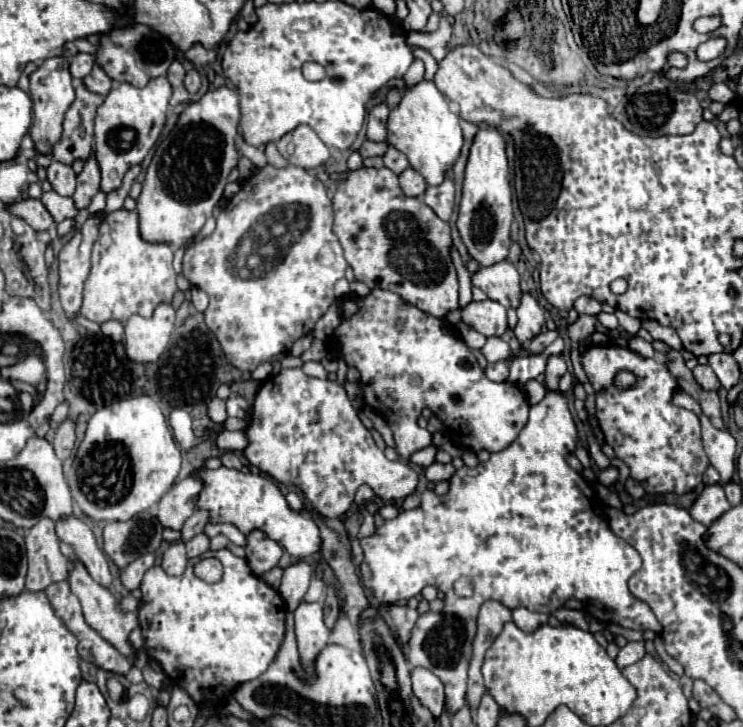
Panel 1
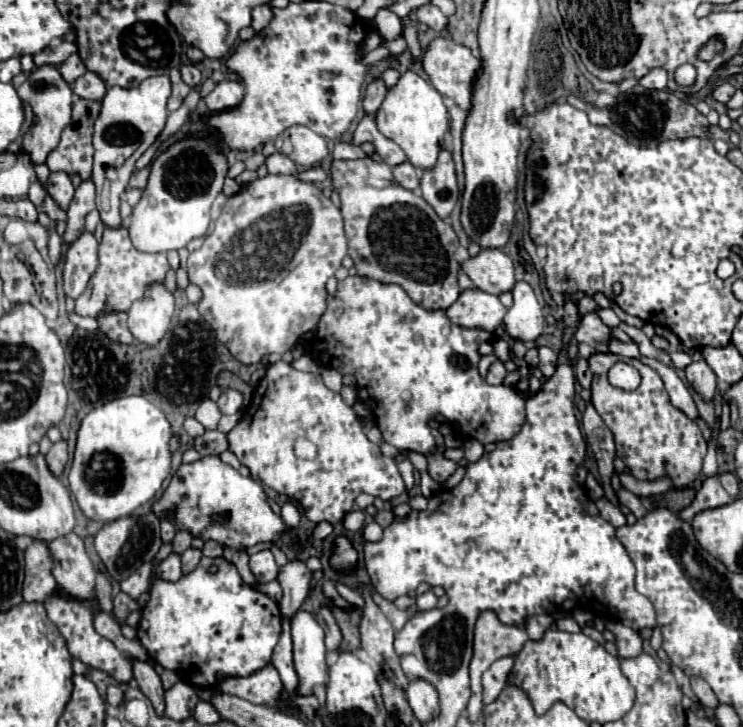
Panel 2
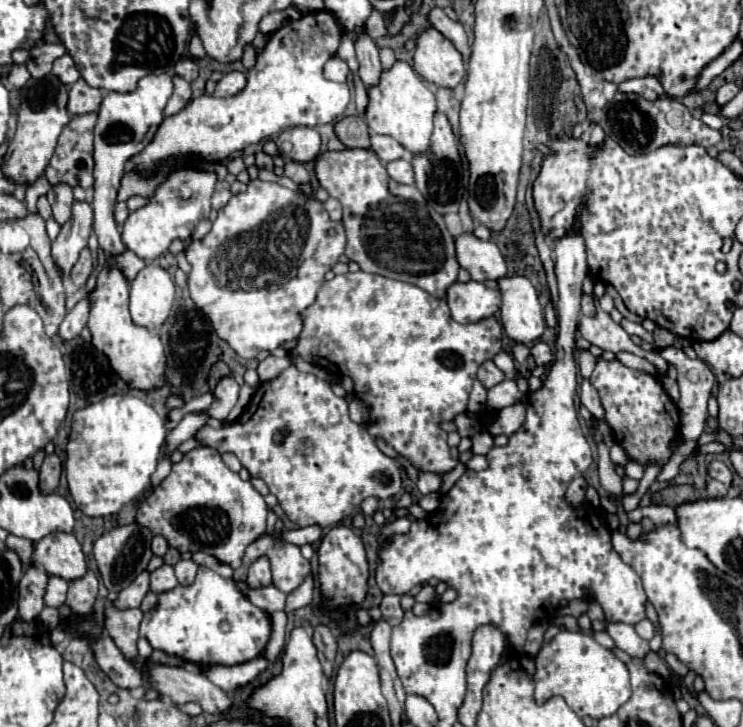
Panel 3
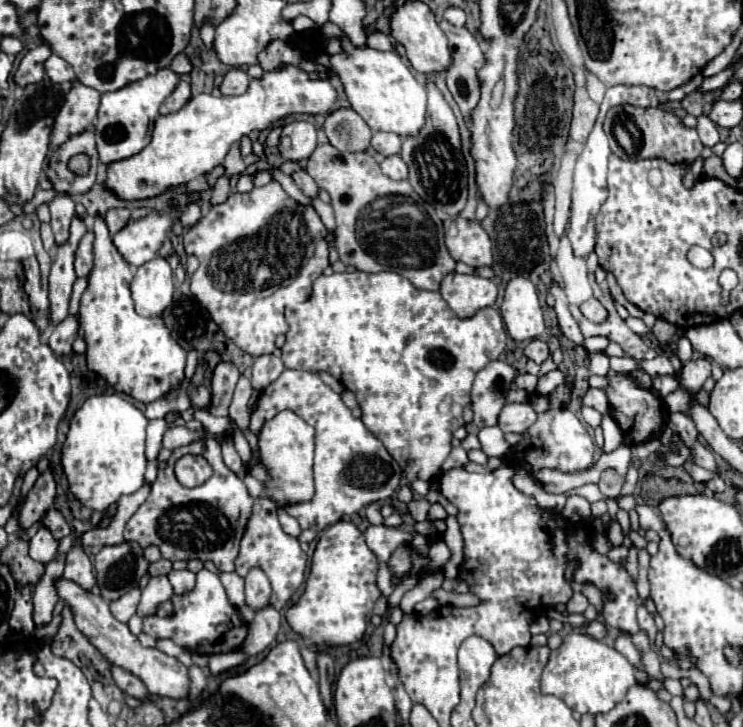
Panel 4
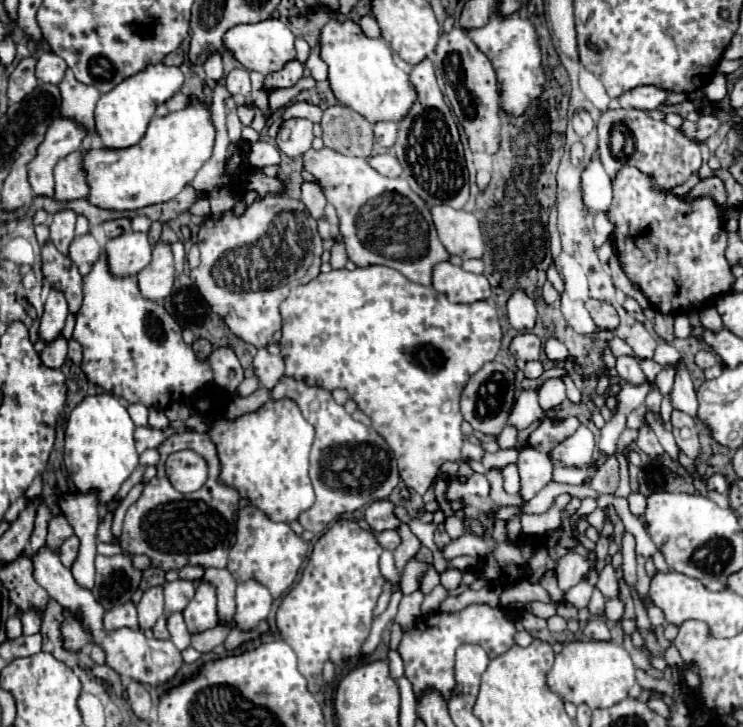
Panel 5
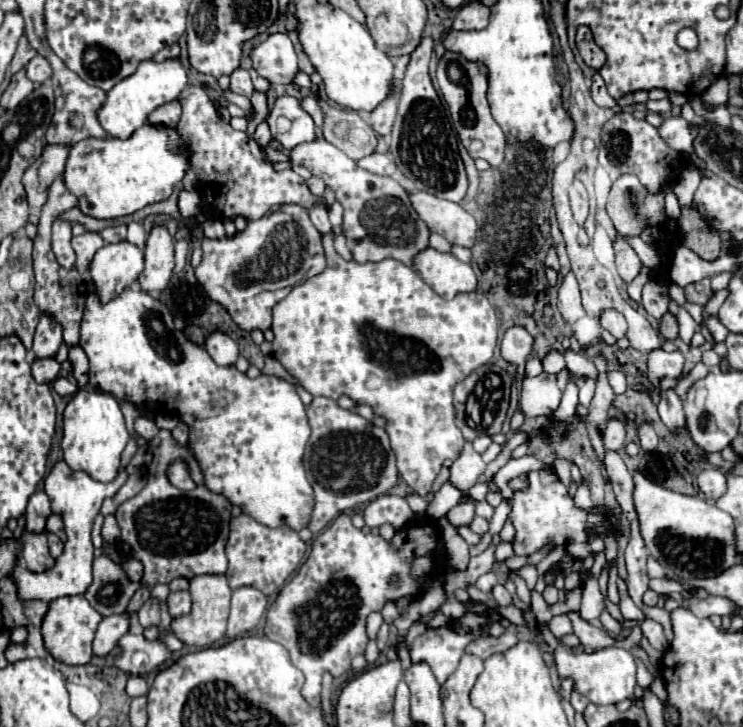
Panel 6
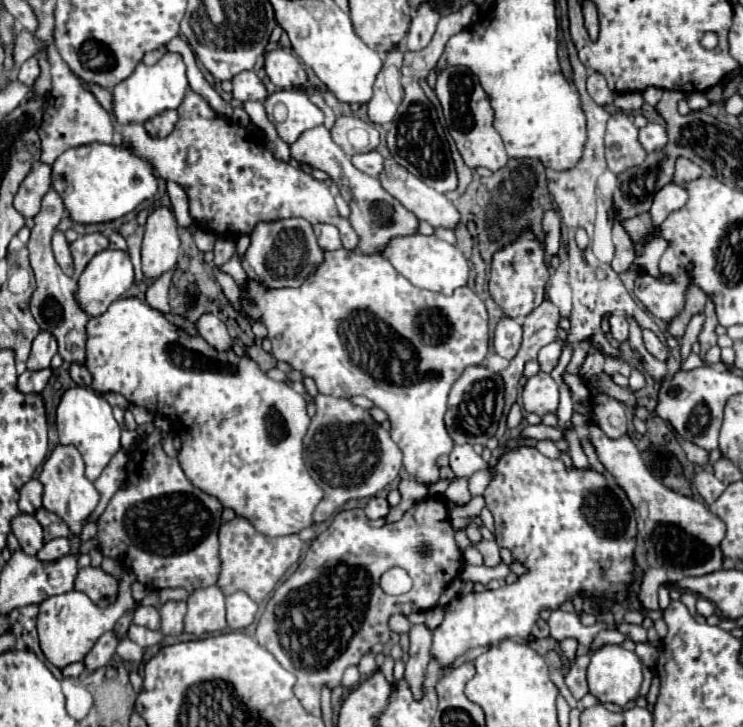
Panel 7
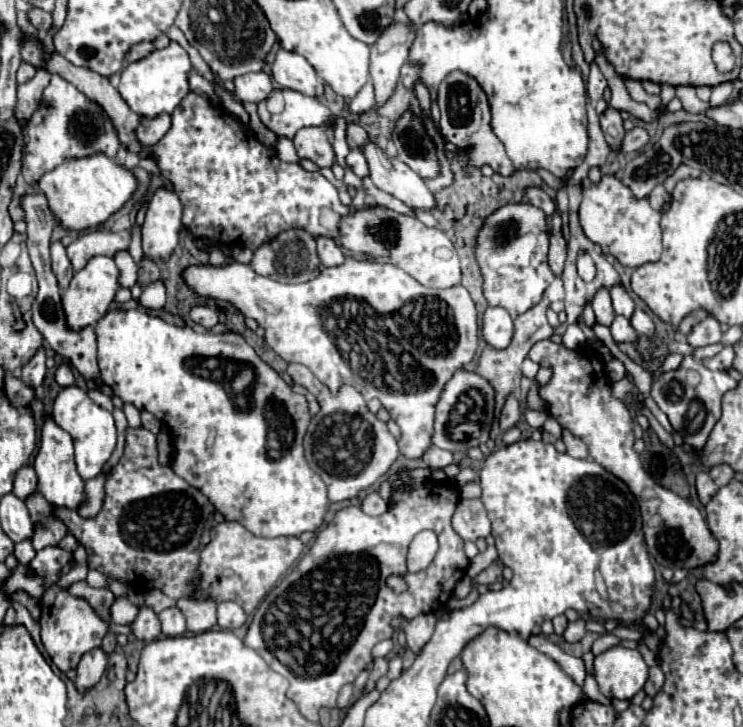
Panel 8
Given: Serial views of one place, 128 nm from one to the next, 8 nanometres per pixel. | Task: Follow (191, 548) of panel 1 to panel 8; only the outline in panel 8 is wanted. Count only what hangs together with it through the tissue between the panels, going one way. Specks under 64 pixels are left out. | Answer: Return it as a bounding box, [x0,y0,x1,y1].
[158,606,186,636]

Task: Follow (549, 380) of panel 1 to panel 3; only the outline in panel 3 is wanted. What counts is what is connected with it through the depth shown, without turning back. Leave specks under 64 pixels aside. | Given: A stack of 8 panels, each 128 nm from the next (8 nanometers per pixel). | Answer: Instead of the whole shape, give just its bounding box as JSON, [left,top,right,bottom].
[530,342,552,366]

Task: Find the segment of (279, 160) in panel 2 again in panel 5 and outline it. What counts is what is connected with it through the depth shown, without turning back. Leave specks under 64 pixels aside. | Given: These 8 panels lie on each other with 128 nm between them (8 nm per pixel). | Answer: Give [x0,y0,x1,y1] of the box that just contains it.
[302,182,326,220]

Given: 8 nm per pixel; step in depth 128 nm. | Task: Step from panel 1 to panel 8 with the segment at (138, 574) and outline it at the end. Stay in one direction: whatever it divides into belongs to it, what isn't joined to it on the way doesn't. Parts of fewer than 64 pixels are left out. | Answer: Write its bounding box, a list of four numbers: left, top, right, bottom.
[74,648,108,694]

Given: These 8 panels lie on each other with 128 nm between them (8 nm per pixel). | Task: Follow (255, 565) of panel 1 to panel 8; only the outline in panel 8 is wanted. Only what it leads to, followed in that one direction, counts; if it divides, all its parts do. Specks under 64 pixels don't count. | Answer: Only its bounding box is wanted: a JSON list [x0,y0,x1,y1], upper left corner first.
[216,602,246,630]

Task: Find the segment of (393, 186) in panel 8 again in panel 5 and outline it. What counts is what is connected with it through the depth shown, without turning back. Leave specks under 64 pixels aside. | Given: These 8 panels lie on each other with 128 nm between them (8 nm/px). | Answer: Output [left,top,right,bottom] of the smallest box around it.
[430,204,484,260]

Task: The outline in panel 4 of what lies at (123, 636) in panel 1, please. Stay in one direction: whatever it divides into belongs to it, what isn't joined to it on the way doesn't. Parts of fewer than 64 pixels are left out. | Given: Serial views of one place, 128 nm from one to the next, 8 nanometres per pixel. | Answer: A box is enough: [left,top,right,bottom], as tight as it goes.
[30,526,58,564]

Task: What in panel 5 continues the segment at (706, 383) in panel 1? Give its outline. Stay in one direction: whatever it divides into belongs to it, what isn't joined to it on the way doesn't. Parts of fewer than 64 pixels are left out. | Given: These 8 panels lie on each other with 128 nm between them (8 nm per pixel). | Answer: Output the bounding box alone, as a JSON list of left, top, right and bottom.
[696,350,718,370]

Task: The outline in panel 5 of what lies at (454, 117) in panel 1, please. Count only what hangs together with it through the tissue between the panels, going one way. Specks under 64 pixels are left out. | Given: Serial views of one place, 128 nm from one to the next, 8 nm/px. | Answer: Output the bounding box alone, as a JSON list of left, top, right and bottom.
[320,18,416,122]

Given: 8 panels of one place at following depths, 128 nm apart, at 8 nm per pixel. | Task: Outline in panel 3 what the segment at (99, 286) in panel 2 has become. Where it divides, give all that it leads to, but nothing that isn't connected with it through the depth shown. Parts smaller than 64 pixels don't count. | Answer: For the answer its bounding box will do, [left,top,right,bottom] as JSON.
[58,250,146,340]

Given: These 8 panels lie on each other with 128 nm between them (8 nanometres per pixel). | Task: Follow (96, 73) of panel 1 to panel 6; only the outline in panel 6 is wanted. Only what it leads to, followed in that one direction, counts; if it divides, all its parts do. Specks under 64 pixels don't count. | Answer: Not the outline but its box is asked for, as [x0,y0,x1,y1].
[22,144,70,208]

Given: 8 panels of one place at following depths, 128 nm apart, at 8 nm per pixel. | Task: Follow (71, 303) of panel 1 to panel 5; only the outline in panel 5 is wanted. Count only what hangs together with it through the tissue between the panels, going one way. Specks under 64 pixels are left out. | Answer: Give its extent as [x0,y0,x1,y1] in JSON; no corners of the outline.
[70,234,102,276]

